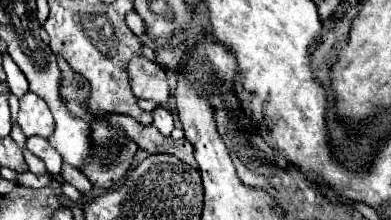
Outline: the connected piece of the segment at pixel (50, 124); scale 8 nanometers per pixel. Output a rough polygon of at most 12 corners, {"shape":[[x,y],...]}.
{"shape":[[34,92],[20,98],[18,124],[26,136],[54,132],[50,108]]}

